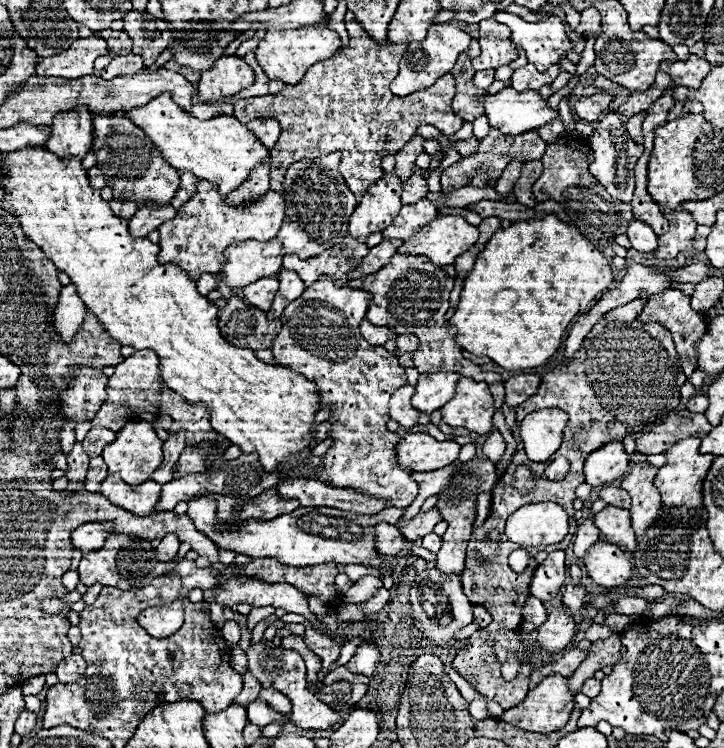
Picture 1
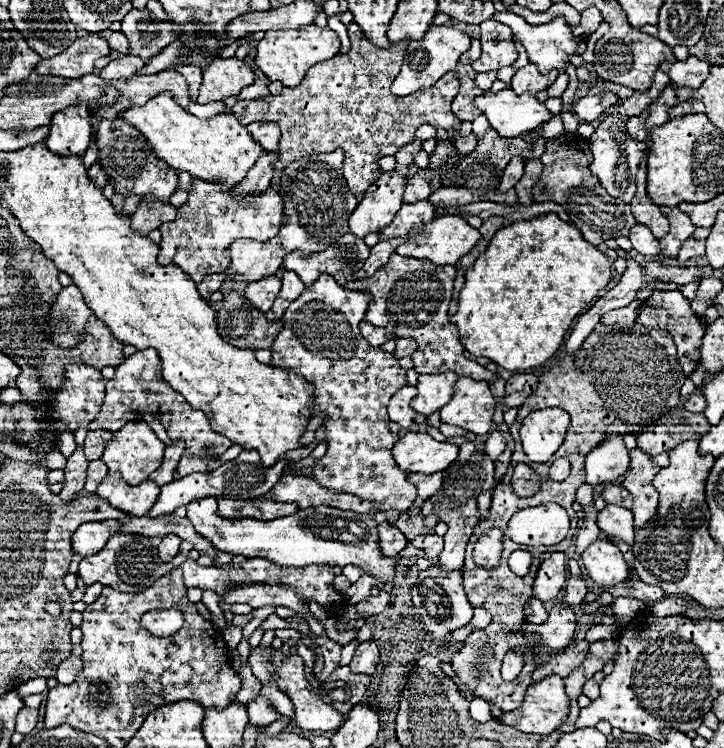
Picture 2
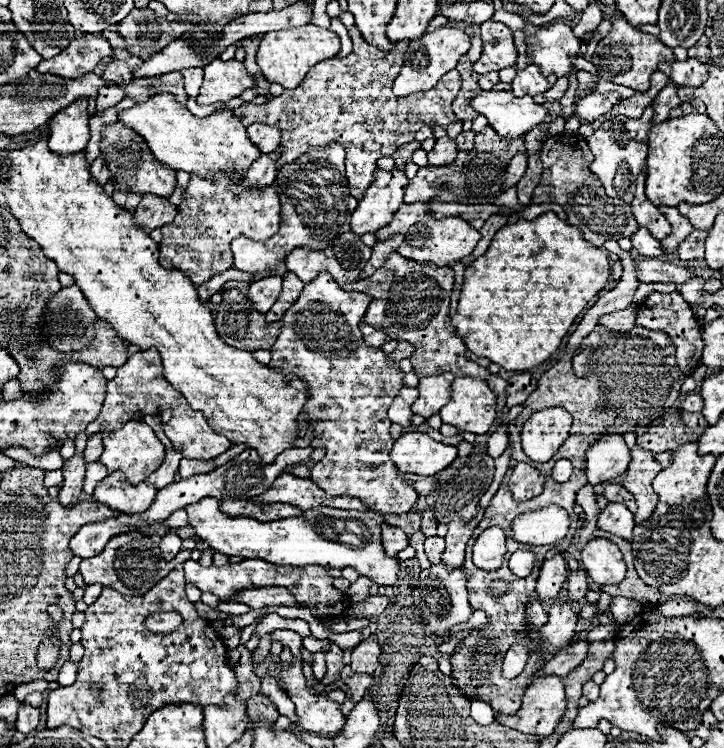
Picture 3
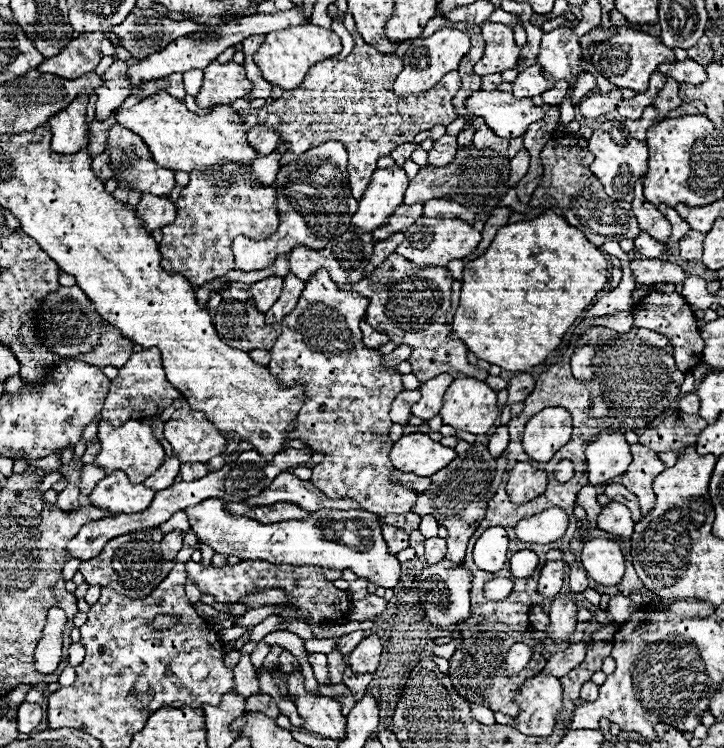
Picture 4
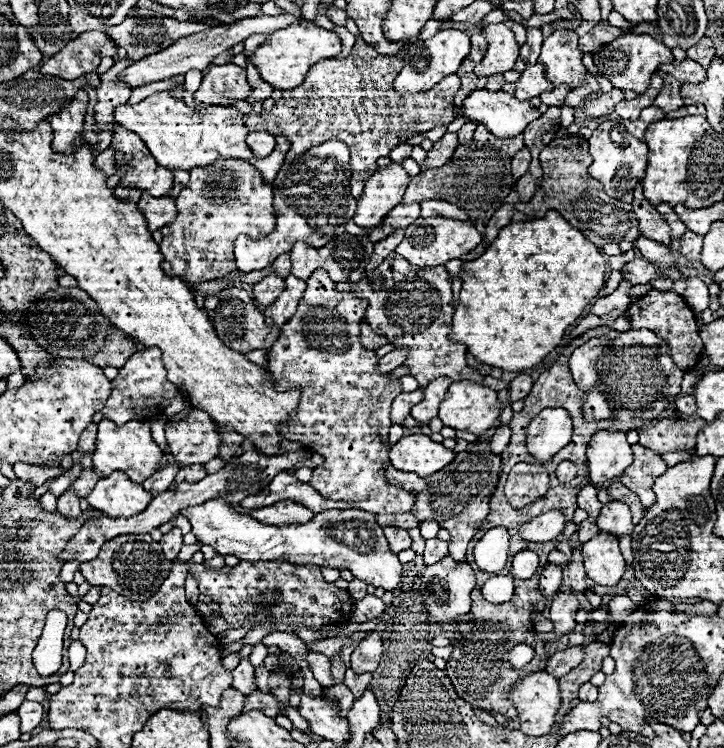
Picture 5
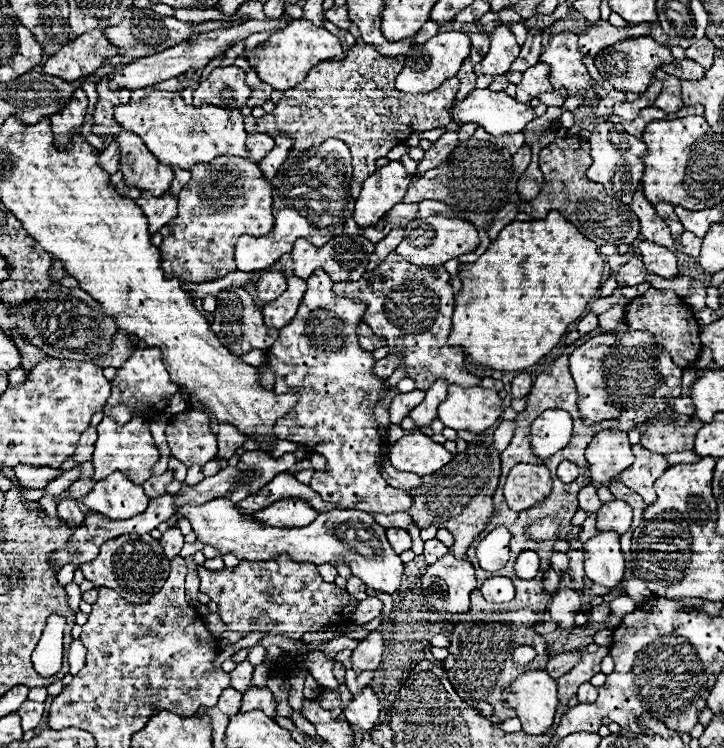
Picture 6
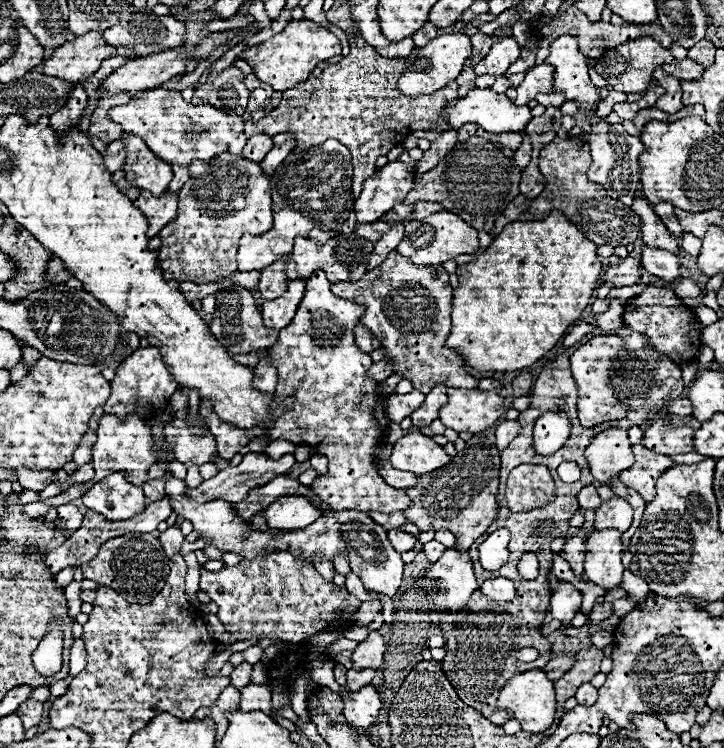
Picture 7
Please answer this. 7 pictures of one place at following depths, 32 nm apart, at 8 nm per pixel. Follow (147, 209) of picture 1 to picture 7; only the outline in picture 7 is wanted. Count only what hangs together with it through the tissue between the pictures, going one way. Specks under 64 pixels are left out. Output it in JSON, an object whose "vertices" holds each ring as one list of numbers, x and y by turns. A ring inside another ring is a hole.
{"vertices":[[142,192,138,200,134,200,134,206,146,216,148,220,148,238,156,236,162,226,172,222,176,218,176,204,178,196,172,192,164,192,160,196,154,196,150,192]]}

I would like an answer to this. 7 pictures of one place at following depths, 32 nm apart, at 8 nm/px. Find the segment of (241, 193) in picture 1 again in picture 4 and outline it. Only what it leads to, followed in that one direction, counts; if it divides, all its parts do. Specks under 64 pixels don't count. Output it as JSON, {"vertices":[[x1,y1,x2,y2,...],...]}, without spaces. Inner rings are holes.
{"vertices":[[280,140,278,142,278,148,268,154,268,156,262,156,262,158,256,158,250,166,254,166,254,178,260,180,260,184,272,184,278,170,280,170,280,158,284,156,286,152,286,144]]}

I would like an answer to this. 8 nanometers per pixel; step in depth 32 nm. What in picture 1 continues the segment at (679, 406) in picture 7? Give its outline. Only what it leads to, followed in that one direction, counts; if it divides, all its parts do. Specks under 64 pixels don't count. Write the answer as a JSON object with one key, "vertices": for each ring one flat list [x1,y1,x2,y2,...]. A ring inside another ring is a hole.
{"vertices":[[704,394,692,396,686,404,686,410,690,410,690,412,704,412,706,408,708,408,708,398]]}

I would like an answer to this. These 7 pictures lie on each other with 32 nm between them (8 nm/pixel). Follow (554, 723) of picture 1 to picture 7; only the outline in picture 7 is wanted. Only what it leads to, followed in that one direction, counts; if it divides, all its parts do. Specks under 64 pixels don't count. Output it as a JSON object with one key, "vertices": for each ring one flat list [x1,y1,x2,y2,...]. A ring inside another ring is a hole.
{"vertices":[[530,670,524,674,514,676,512,680,506,682,506,686,500,690,496,706,500,710,512,712,514,718,520,722,522,730,526,732,544,732,552,726,554,722,554,712,556,712,556,698,554,698,554,684,546,678,542,670]]}

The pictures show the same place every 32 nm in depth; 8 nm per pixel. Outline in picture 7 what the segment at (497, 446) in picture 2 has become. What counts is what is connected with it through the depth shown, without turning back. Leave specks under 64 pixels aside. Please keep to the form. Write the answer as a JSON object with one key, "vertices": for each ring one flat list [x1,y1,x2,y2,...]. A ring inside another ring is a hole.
{"vertices":[[504,420,498,428,496,428,496,448,504,450,518,434,520,434,520,424,516,420]]}

